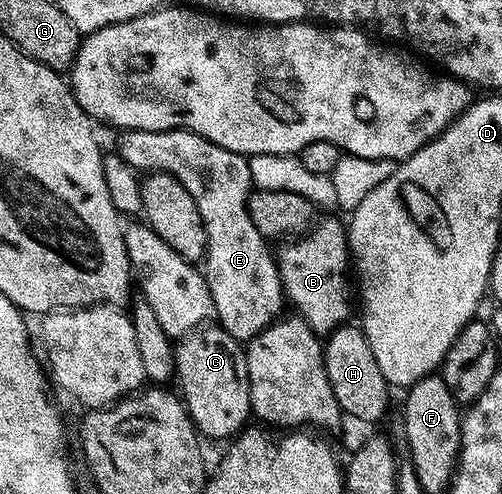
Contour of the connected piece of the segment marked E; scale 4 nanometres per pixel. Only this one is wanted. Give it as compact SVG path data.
M124 129L118 136L116 153L131 167L139 172L161 171L172 174L183 182L187 194L195 198L199 206L201 220L205 224L207 246L203 261L203 275L207 290L211 290L215 320L231 338L248 342L258 336L282 315L281 307L286 307L285 289L281 287L281 272L277 269L277 260L269 253L266 237L255 230L249 213L249 193L254 191L249 161L235 151L229 151L209 139L185 129L171 131L135 131Z

